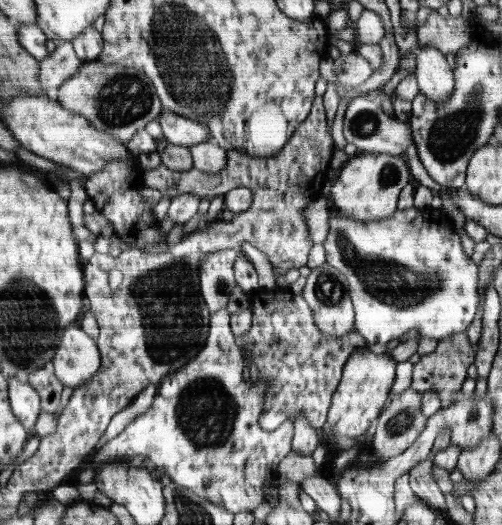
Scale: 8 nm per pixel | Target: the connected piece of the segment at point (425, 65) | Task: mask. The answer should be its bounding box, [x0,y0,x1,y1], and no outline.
[414,47,456,102]

